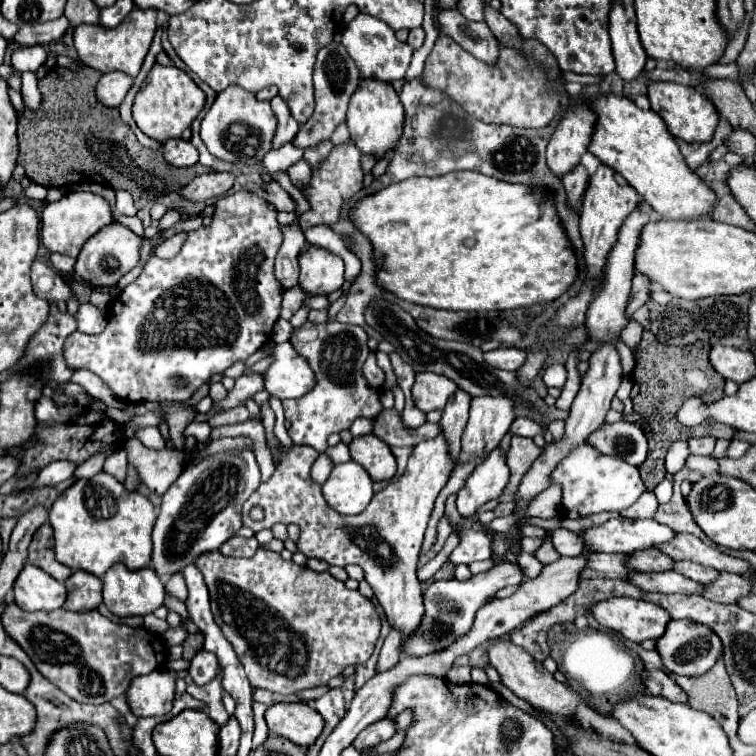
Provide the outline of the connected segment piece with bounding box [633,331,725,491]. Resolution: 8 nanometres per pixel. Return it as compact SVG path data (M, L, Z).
M647 331L643 333L641 345L637 349L637 363L633 369L633 379L639 383L641 391L637 397L633 397L633 409L639 411L649 419L649 425L653 429L653 435L649 439L649 453L647 459L639 465L643 483L647 491L653 491L663 479L665 479L665 455L673 441L677 439L689 439L691 431L689 427L681 425L677 421L679 401L689 399L691 395L701 397L705 403L713 403L723 397L723 379L717 375L709 363L709 345L707 343L695 343L689 347L665 347L653 339Z

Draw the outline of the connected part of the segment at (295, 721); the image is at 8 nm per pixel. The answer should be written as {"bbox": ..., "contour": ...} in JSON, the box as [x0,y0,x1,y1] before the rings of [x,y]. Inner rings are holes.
{"bbox":[265,703,325,747],"contour":[[[275,703],[265,711],[269,731],[309,747],[321,735],[325,723],[307,703]]]}

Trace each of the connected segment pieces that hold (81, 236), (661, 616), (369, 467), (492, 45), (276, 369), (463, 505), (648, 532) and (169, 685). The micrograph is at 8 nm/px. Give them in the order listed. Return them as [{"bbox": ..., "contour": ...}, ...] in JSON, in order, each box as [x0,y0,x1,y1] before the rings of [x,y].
[{"bbox":[41,191,113,257],"contour":[[[73,191],[61,197],[55,203],[47,203],[43,213],[41,213],[41,241],[49,251],[57,251],[69,257],[77,257],[83,243],[95,235],[101,227],[109,225],[113,221],[109,203],[95,195],[95,193],[85,193],[85,191]]]},{"bbox":[589,597,671,643],"contour":[[[611,597],[599,601],[589,607],[589,613],[599,625],[621,633],[625,639],[635,643],[659,639],[671,619],[663,607],[631,597]]]},{"bbox":[349,435,397,481],"contour":[[[361,435],[349,445],[351,459],[365,467],[373,481],[389,481],[397,471],[395,457],[387,443],[375,435]]]},{"bbox":[441,11,499,65],"contour":[[[459,11],[441,13],[441,31],[487,65],[497,65],[499,43],[487,23],[469,23]]]},{"bbox":[265,342,317,399],"contour":[[[290,342],[276,344],[275,363],[265,371],[265,389],[279,399],[303,397],[313,391],[317,379],[305,358],[299,355]]]},{"bbox":[457,447,509,517],"contour":[[[495,447],[489,457],[479,463],[467,477],[465,485],[457,493],[457,509],[463,517],[475,515],[477,507],[501,497],[509,481],[509,467],[505,463],[505,457],[505,451]]]},{"bbox":[581,517,675,555],"contour":[[[617,517],[599,527],[587,529],[581,537],[585,539],[585,545],[595,551],[631,555],[635,551],[659,547],[661,543],[671,543],[675,539],[675,531],[653,519]]]},{"bbox":[127,669,175,717],"contour":[[[167,669],[153,671],[141,679],[133,679],[127,691],[127,703],[137,717],[167,715],[173,709],[175,679]]]}]

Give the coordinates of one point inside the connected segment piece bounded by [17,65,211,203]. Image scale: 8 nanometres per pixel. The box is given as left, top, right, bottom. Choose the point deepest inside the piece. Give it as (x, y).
(71, 134)

